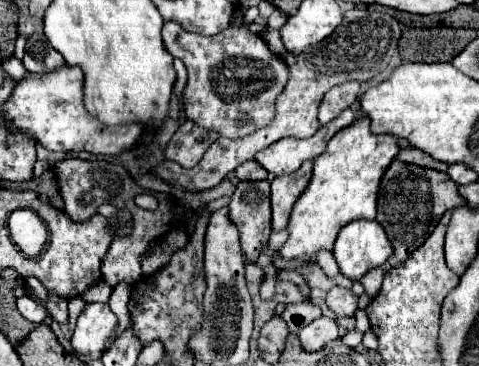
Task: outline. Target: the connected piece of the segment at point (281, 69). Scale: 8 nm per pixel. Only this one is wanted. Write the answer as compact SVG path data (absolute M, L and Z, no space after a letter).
M166 22L162 36L168 52L174 58L180 58L188 70L188 84L184 90L184 112L188 120L204 128L218 130L226 138L244 138L246 134L252 134L254 130L260 130L260 126L268 126L274 120L274 102L288 82L288 66L266 46L260 34L230 26L216 36L198 36L182 30L176 22Z

